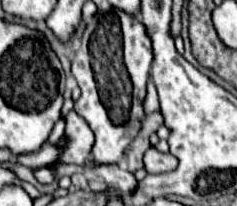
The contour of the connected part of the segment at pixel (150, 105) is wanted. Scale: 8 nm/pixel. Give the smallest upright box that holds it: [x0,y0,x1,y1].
[144,80,160,114]

